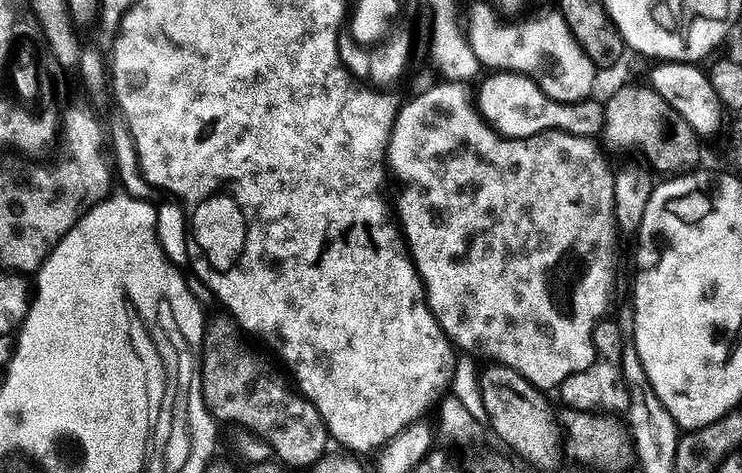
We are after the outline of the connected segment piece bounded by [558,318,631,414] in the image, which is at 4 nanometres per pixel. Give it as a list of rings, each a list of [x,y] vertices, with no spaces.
[[[605,318],[596,325],[592,332],[592,341],[596,347],[596,360],[586,370],[578,374],[570,374],[560,383],[558,395],[564,399],[563,407],[574,412],[606,412],[609,414],[624,414],[631,402],[629,387],[624,380],[623,356],[626,351],[624,345],[625,333],[617,321]]]

